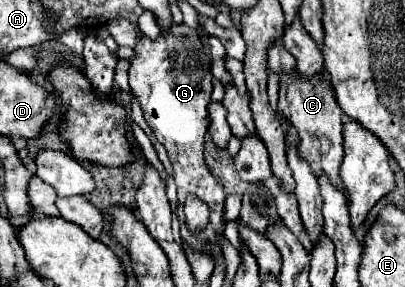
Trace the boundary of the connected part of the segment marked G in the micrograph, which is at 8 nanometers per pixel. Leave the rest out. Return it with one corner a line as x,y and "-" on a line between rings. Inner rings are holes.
173,24
167,30
161,30
157,40
151,40
145,34
141,34
141,40
133,48
133,52
135,54
131,58
131,68
129,68
129,86
143,110
145,122
153,130
153,136
167,148
167,154
173,162
179,210
183,208
187,194
195,194
211,210
209,224
201,230
201,236
193,234
187,228
185,214
179,212
181,238
189,242
193,248
203,250
205,246
199,240
205,238
217,242
217,234
223,232
225,228
221,224
225,194
221,184
217,184
217,180
209,176
209,170
205,168
203,160
203,136
207,134
209,126
207,104
211,102
211,90
213,90
213,76
209,72
211,60
207,48
203,46
199,32
195,28
189,28
185,24

